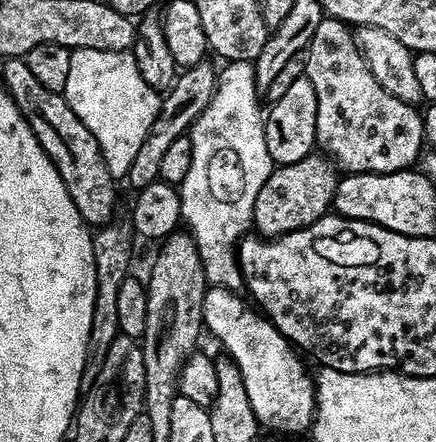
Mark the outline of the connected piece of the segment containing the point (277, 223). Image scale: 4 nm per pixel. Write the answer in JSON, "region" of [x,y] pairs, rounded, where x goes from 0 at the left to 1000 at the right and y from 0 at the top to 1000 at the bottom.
{"region":[[[725,342],[709,346],[702,360],[683,360],[683,369],[633,373],[583,457],[576,507],[585,525],[617,541],[644,536],[665,523],[711,514],[729,495],[755,489],[773,412],[773,376]]]}

